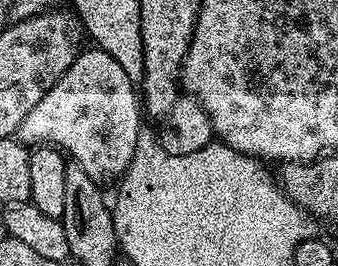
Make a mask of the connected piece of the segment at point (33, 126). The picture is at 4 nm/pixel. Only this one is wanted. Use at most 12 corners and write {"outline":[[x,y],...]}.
{"outline":[[81,50],[19,138],[119,180],[142,128],[138,87]]}

